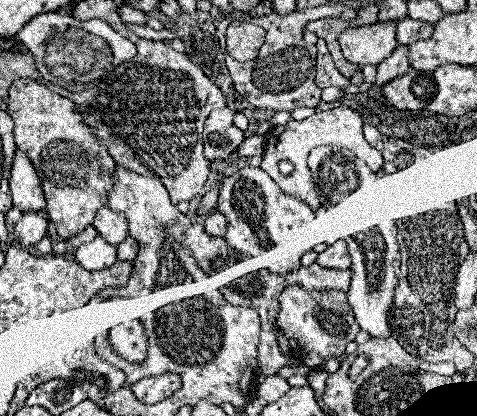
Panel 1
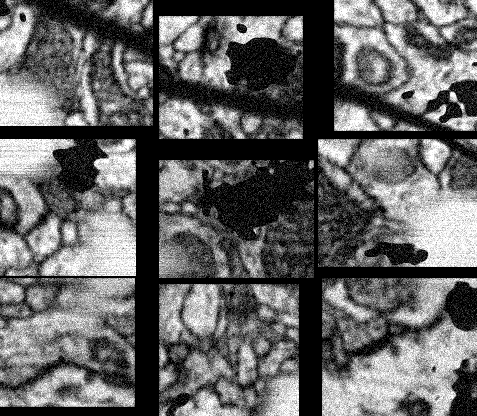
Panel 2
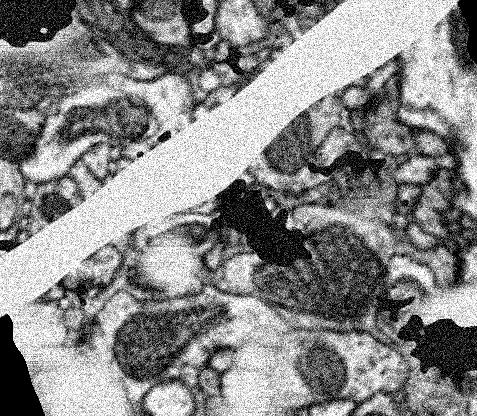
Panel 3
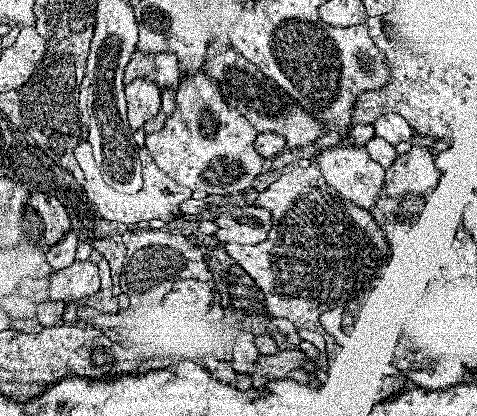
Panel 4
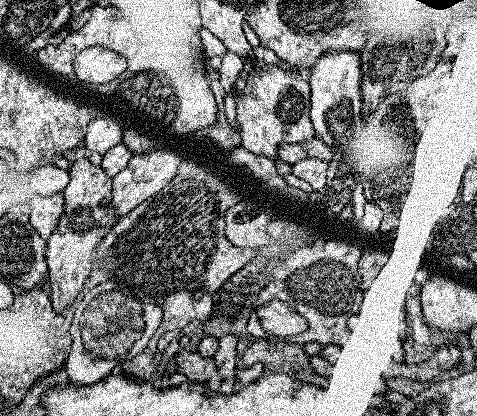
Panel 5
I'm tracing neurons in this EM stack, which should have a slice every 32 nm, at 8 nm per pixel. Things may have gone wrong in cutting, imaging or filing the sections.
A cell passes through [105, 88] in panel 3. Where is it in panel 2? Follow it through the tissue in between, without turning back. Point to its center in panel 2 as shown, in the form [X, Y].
[111, 104]

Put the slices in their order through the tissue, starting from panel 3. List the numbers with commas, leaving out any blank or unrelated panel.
3, 1, 2, 4, 5

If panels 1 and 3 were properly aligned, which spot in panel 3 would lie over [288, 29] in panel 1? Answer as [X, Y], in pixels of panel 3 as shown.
[326, 108]

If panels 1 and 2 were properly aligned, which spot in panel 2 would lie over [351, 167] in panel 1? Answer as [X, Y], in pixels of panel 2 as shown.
[104, 121]

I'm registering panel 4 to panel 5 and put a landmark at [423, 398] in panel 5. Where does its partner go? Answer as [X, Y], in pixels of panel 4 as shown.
[105, 342]

